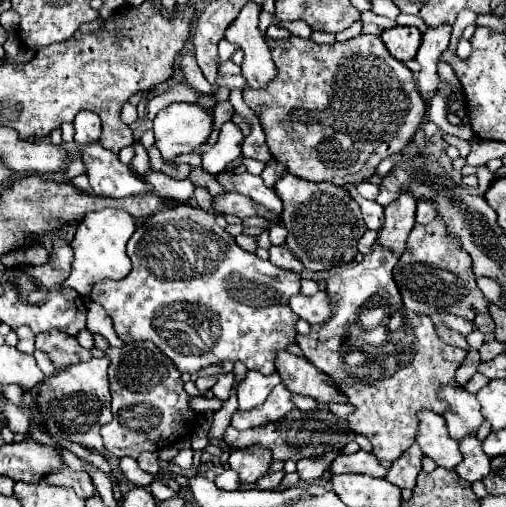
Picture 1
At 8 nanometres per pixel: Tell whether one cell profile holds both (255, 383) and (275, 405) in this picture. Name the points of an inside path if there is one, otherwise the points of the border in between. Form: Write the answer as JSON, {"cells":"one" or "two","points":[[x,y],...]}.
{"cells":"two","points":[[239,409],[243,411],[248,411],[257,408],[260,404],[263,404],[268,399],[268,396],[272,393],[272,390],[279,383],[281,383]]}

